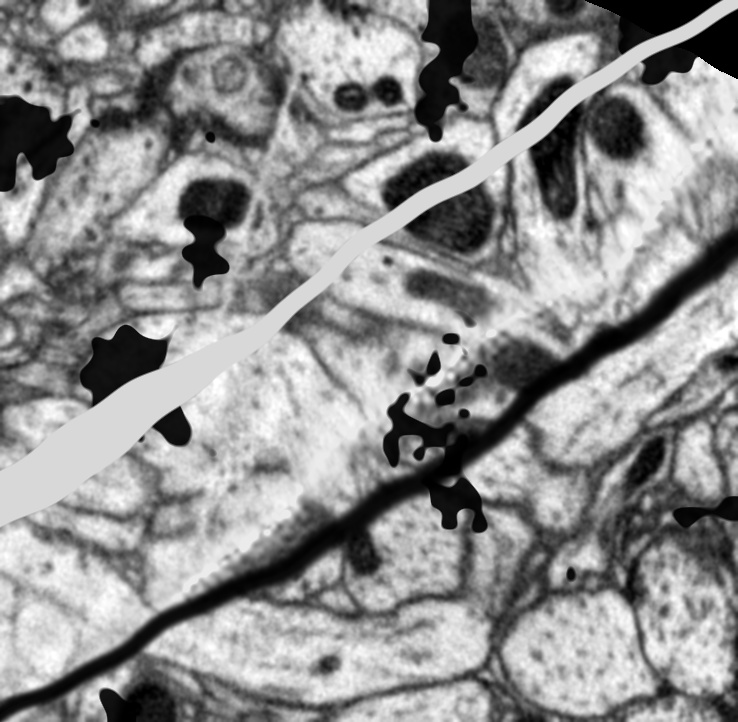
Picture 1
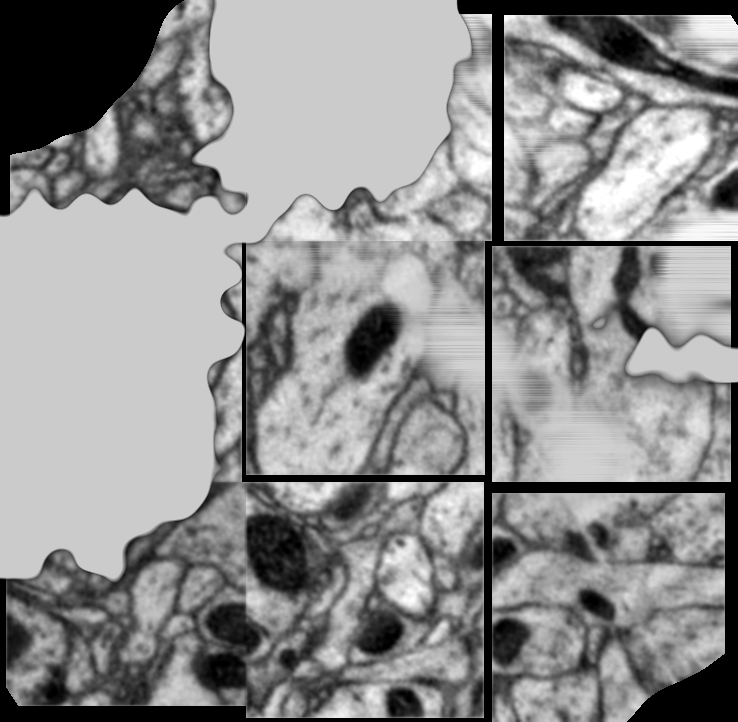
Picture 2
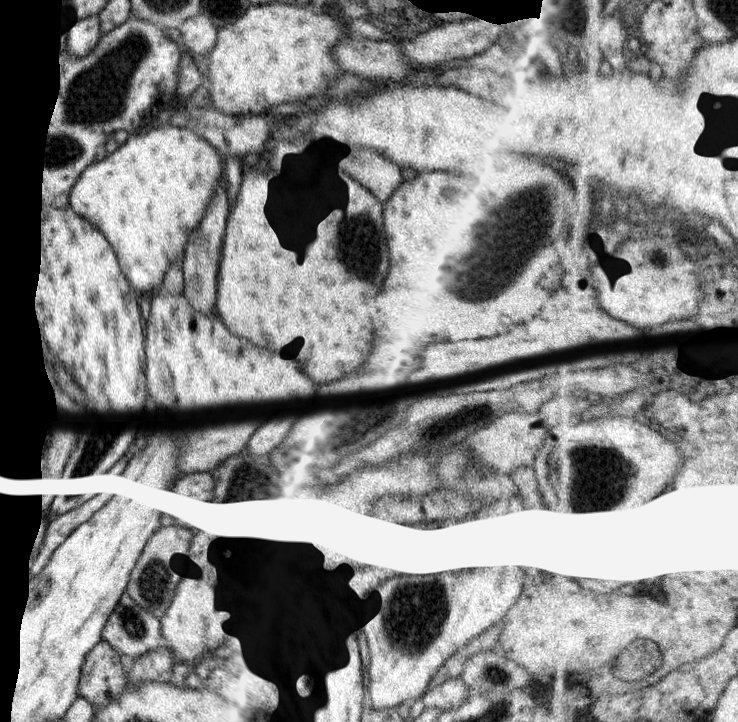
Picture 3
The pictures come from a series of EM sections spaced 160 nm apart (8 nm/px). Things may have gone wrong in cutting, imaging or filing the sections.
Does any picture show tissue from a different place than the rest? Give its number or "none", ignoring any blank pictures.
none

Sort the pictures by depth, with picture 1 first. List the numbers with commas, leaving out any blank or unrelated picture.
1, 3, 2

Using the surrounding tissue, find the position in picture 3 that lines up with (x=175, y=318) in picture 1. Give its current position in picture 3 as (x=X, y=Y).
(x=606, y=368)

